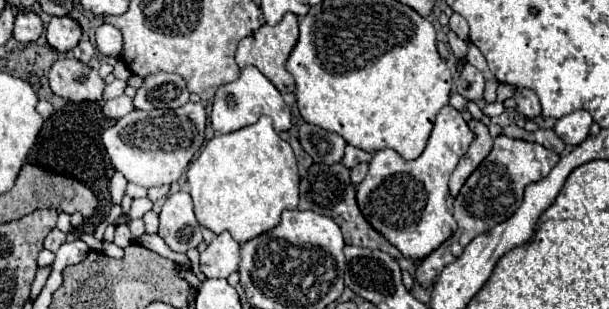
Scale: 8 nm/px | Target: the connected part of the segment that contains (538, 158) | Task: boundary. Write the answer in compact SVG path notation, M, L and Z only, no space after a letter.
M498 135L494 139L494 149L490 155L480 163L480 167L468 177L464 187L460 189L460 195L454 199L454 219L458 223L458 229L454 235L442 243L432 255L428 255L416 271L416 281L424 287L432 283L446 265L456 261L464 247L478 235L486 233L494 225L510 219L516 209L524 201L524 189L530 183L542 181L548 177L548 173L554 169L554 165L560 161L560 155L556 151L550 151L538 143L528 143L520 139L510 139L506 135Z

